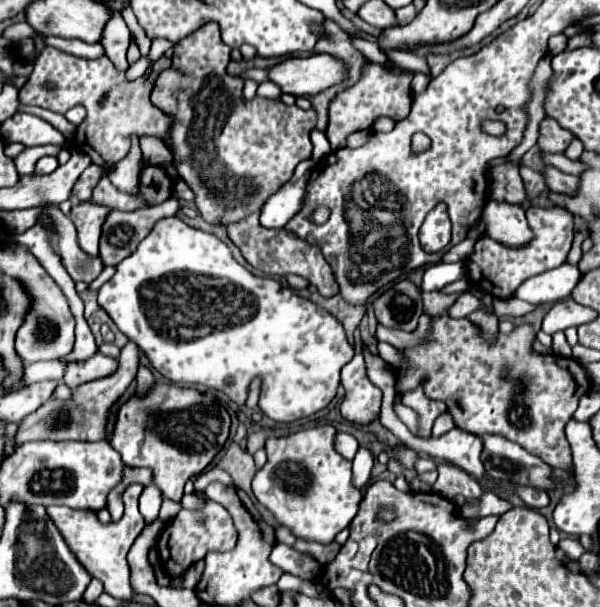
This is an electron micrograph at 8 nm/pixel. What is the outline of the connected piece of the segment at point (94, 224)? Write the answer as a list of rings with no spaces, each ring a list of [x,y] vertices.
[[[86,200],[86,202],[74,202],[70,218],[78,230],[78,244],[84,252],[98,256],[98,240],[102,232],[102,224],[106,216],[112,212],[110,206]]]

